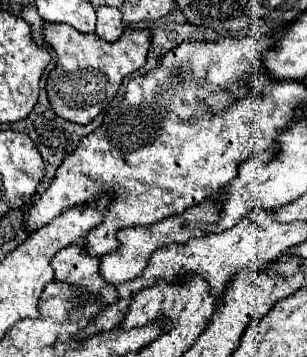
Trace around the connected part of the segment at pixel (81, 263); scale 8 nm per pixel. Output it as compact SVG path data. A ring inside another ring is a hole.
M79 244L59 250L53 256L51 268L55 272L55 282L67 282L83 288L85 292L99 296L105 306L117 300L115 286L107 284L99 274L99 258L91 258Z

